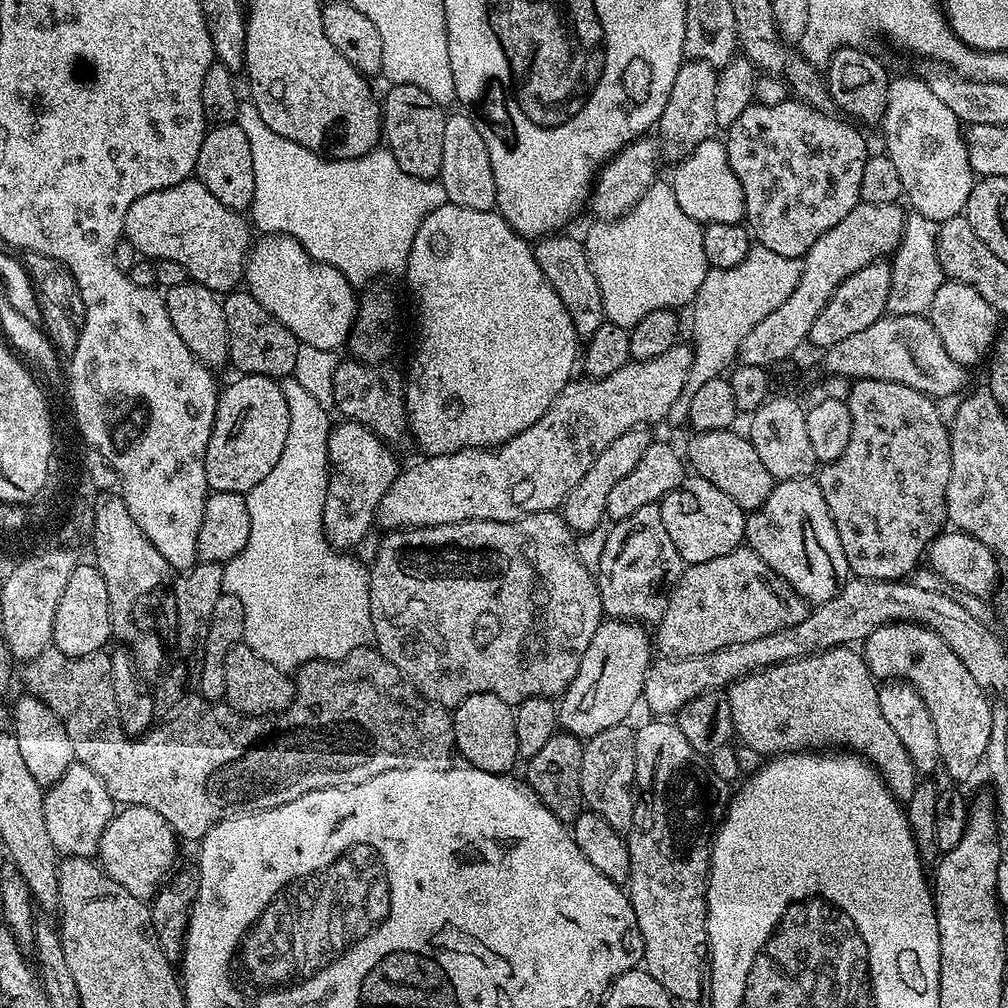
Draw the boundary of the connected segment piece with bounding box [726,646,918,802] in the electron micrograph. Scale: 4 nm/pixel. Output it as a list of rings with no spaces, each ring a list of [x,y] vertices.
[[[855,647],[827,648],[812,656],[803,656],[785,664],[775,664],[760,672],[749,672],[740,680],[729,684],[730,718],[734,718],[734,736],[741,745],[758,754],[783,754],[809,750],[851,750],[864,757],[884,779],[884,785],[901,802],[914,794],[918,773],[906,746],[902,746],[898,734],[886,722],[882,706],[878,706],[880,689],[878,681],[868,668],[863,655]]]

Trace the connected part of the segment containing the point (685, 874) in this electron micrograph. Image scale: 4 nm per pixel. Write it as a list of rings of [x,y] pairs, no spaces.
[[[652,718],[649,721],[649,724],[635,729],[638,799],[632,828],[626,833],[630,850],[630,874],[626,891],[628,901],[634,906],[638,930],[642,934],[643,967],[668,991],[673,1001],[696,1004],[710,992],[708,867],[712,865],[712,845],[708,823],[712,819],[715,821],[718,814],[727,809],[730,784],[712,772],[705,753],[694,750],[694,746],[686,742],[675,722],[668,718]]]

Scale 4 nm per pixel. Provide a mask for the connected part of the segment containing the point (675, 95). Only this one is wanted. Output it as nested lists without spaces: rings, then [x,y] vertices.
[[[685,59],[680,65],[674,86],[670,86],[670,98],[666,98],[666,110],[658,125],[658,147],[665,161],[679,162],[689,156],[698,142],[713,139],[717,131],[714,122],[714,93],[717,69],[706,62]]]

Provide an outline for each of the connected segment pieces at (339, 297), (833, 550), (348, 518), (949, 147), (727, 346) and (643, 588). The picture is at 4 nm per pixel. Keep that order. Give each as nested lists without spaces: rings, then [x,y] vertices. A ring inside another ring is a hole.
[[[279,234],[261,235],[247,254],[243,283],[247,292],[263,308],[270,310],[270,314],[274,314],[274,318],[278,318],[278,322],[282,322],[282,326],[286,326],[286,330],[290,330],[290,334],[294,334],[301,344],[332,352],[347,345],[352,323],[356,321],[357,289],[334,266],[312,260],[294,238]]]
[[[797,478],[779,481],[773,487],[770,498],[762,502],[755,512],[747,513],[744,522],[744,539],[747,547],[770,566],[782,579],[790,585],[809,605],[825,604],[834,598],[842,585],[849,579],[850,573],[846,554],[842,550],[842,542],[838,538],[838,530],[828,513],[826,498],[822,498],[819,483],[812,478]]]
[[[340,422],[328,433],[328,466],[330,471],[326,481],[328,493],[324,507],[325,533],[331,534],[333,537],[364,536],[371,528],[374,528],[376,508],[382,502],[386,490],[390,490],[390,486],[396,480],[398,471],[396,456],[388,448],[391,447],[385,441],[361,424]]]
[[[900,76],[888,85],[886,110],[882,121],[884,128],[884,144],[886,155],[894,167],[898,169],[898,178],[902,178],[902,190],[906,200],[912,203],[912,212],[922,214],[935,220],[949,220],[963,213],[966,202],[970,198],[970,190],[974,183],[974,173],[970,166],[970,158],[964,149],[964,138],[960,119],[934,95],[934,90],[922,78],[916,80],[912,76]]]
[[[753,243],[752,249],[746,254],[746,258],[742,258],[742,262],[738,262],[738,266],[709,268],[690,305],[692,369],[688,375],[688,384],[682,386],[682,394],[670,406],[666,424],[672,428],[685,427],[690,398],[694,398],[698,386],[721,375],[725,371],[723,368],[727,369],[739,357],[742,338],[746,338],[746,334],[750,334],[750,330],[754,330],[754,326],[758,326],[758,322],[762,322],[766,314],[774,314],[774,310],[778,310],[778,306],[782,306],[782,302],[786,302],[786,298],[794,294],[801,267],[800,260],[774,254],[774,250],[766,250],[766,246]]]
[[[642,506],[642,510],[634,510],[630,518],[617,520],[611,527],[607,529],[606,546],[594,573],[596,585],[600,587],[604,615],[614,620],[639,622],[644,626],[659,625],[672,585],[680,581],[680,573],[686,567],[678,550],[674,550],[674,542],[670,542],[670,534],[662,523],[660,506]]]

